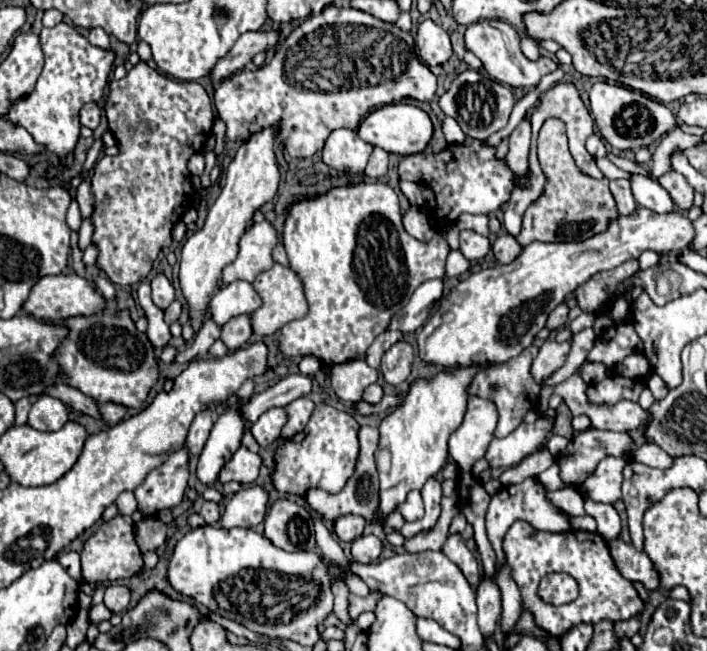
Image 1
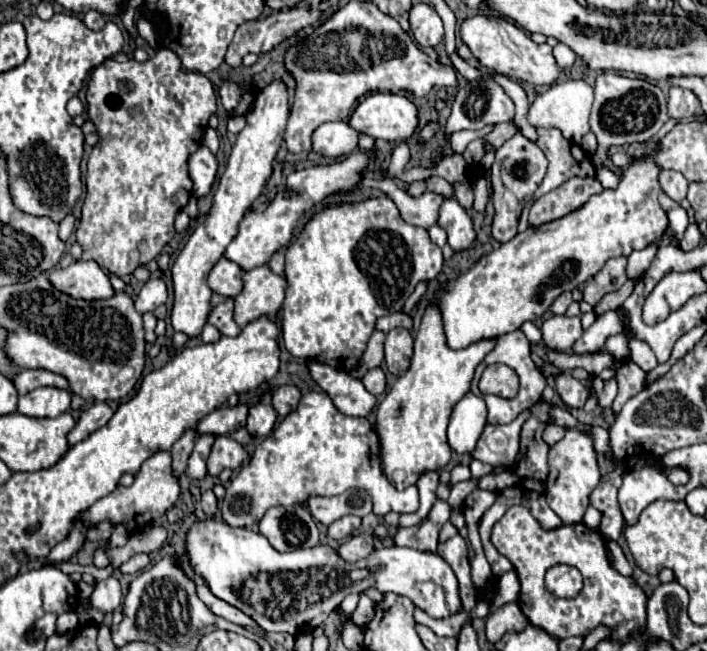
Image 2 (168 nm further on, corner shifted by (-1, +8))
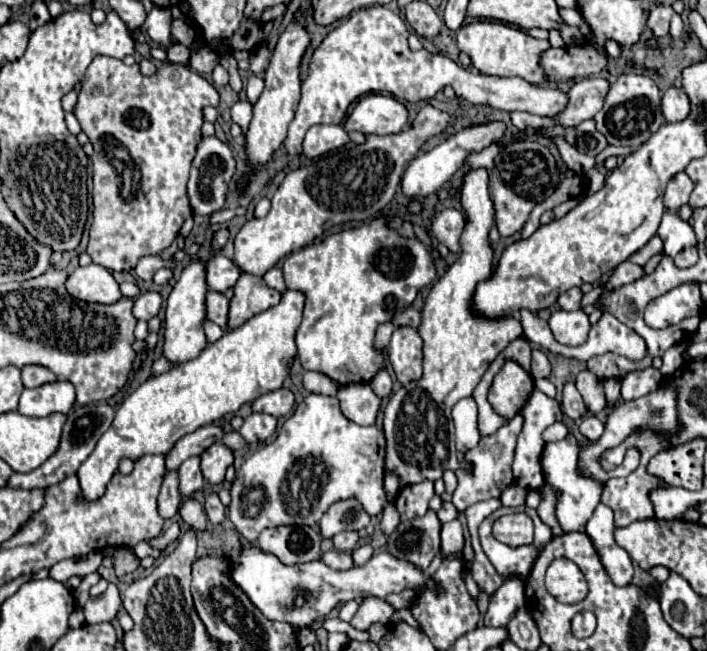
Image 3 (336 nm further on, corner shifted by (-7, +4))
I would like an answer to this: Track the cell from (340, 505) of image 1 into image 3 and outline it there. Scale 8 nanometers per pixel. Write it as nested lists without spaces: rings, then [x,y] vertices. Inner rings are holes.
[[[345,499],[331,505],[331,509],[321,517],[319,529],[321,537],[333,537],[341,531],[359,531],[371,523],[371,517],[361,509],[357,499]]]

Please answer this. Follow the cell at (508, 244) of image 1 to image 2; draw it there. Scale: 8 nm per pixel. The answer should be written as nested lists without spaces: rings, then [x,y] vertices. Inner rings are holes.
[[[515,133],[507,139],[495,153],[495,163],[491,165],[491,189],[493,189],[493,203],[495,203],[495,217],[493,217],[493,239],[499,243],[507,243],[517,235],[517,219],[521,215],[523,205],[531,199],[535,189],[541,185],[547,171],[547,159],[543,151],[529,141],[523,133]]]

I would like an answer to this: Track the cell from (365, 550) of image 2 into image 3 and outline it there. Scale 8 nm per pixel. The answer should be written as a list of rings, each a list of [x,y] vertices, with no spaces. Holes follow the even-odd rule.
[[[341,551],[321,553],[319,559],[321,559],[325,565],[329,565],[331,569],[337,569],[337,571],[345,571],[345,569],[351,569],[351,567],[353,567],[351,555],[349,555],[349,553],[341,553]]]

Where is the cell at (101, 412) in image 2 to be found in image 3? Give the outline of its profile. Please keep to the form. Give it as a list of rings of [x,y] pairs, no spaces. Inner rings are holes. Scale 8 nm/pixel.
[[[105,401],[83,405],[79,409],[77,407],[71,409],[67,413],[67,421],[63,425],[63,435],[61,435],[61,443],[59,443],[57,451],[37,469],[33,469],[29,473],[13,473],[7,481],[7,487],[13,487],[13,489],[45,489],[45,487],[61,481],[61,477],[67,477],[69,473],[75,473],[79,469],[79,465],[95,449],[99,437],[109,429],[109,425],[113,423],[113,417],[115,417],[115,411]]]

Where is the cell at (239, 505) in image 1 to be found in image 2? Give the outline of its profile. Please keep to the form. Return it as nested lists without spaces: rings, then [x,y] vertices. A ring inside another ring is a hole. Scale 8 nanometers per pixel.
[[[309,391],[303,395],[299,409],[287,415],[273,433],[255,449],[249,463],[241,467],[241,471],[231,479],[227,487],[227,495],[221,501],[221,515],[225,523],[235,527],[253,527],[265,515],[269,507],[275,505],[293,505],[303,503],[311,495],[341,495],[351,487],[361,487],[373,497],[373,513],[377,517],[385,517],[389,511],[397,513],[415,513],[419,509],[419,491],[415,485],[397,491],[387,477],[383,477],[379,465],[379,437],[375,427],[365,417],[349,417],[343,415],[331,397],[323,391]]]

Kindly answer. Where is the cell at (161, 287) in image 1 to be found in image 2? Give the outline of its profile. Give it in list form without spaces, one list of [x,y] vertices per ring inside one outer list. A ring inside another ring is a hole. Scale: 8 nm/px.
[[[149,279],[141,293],[135,299],[135,309],[139,313],[147,313],[147,311],[155,311],[159,305],[163,305],[167,301],[167,285],[163,279]]]

